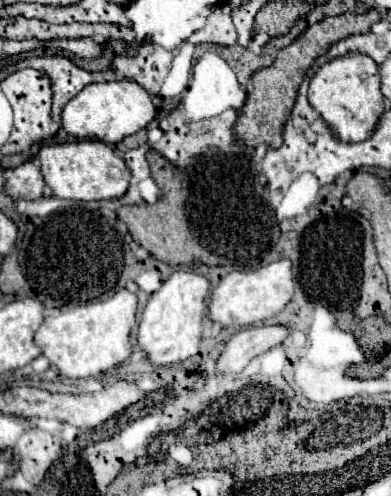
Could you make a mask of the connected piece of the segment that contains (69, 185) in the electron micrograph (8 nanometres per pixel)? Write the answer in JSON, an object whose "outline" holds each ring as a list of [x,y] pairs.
{"outline":[[[75,140],[75,142],[63,142],[63,144],[45,144],[39,148],[39,162],[41,172],[45,176],[47,186],[51,186],[51,194],[65,200],[103,200],[103,198],[121,198],[129,184],[129,168],[125,162],[115,154],[111,146],[107,146],[101,140]]]}

